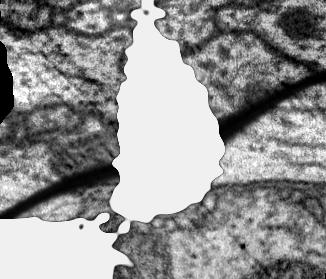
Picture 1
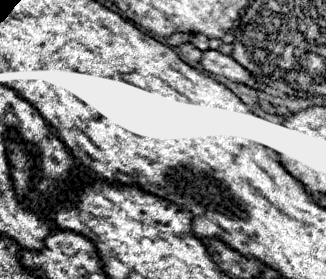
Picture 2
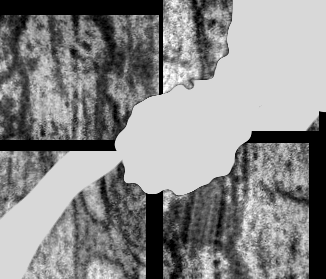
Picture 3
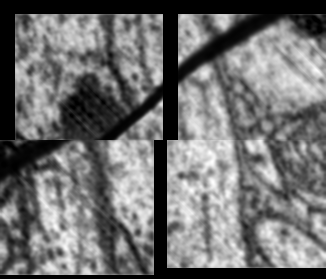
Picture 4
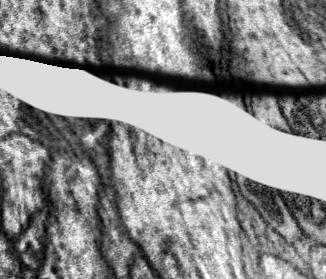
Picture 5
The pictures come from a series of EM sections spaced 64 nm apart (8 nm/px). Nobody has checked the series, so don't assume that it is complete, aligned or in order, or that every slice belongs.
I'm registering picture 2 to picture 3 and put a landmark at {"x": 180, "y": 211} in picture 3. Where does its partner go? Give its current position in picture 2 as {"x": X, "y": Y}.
{"x": 41, "y": 204}

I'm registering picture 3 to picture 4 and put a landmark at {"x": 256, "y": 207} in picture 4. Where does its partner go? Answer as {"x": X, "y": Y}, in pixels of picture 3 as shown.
{"x": 89, "y": 262}

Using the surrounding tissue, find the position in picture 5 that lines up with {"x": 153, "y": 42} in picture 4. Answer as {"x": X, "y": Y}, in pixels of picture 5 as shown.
{"x": 131, "y": 7}

